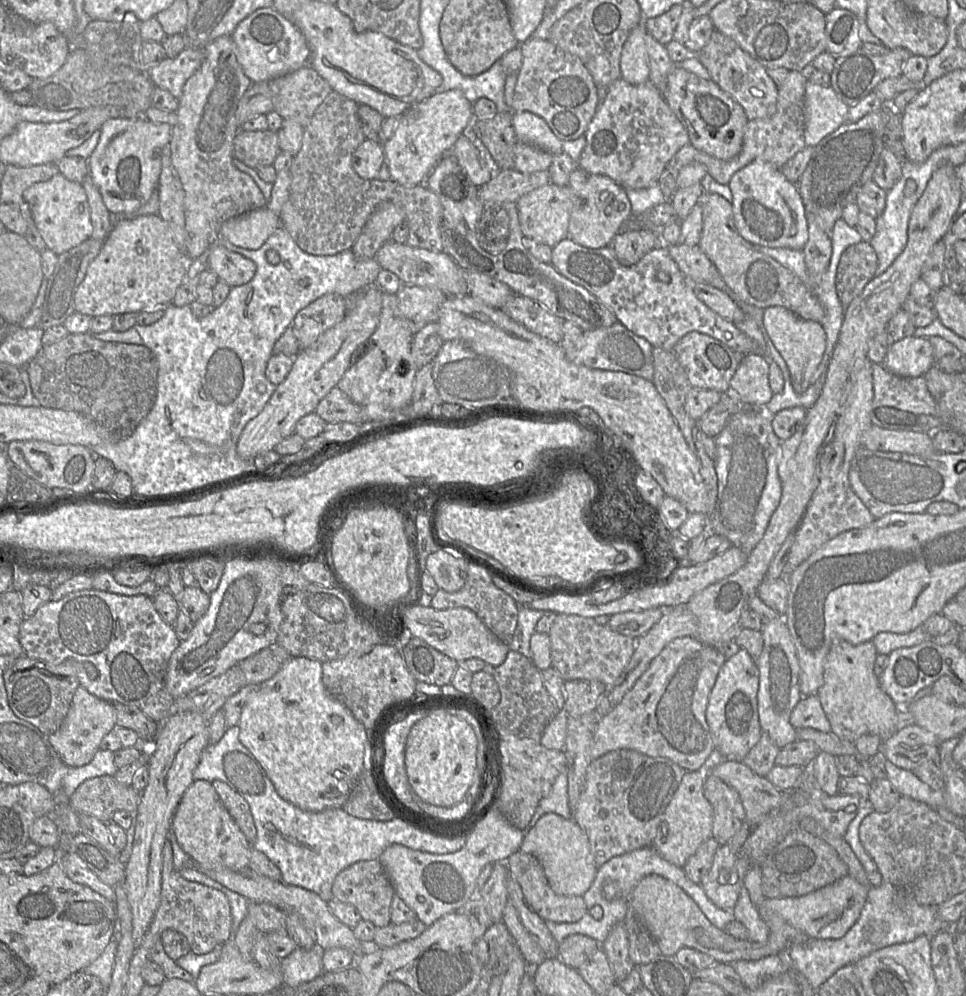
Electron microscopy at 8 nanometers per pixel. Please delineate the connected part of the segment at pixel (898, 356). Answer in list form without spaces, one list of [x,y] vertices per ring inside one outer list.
[[[914,335],[888,346],[883,363],[888,371],[905,378],[923,376],[934,364],[929,339]]]

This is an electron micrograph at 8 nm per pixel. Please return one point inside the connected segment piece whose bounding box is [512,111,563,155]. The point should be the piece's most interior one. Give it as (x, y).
(530, 128)

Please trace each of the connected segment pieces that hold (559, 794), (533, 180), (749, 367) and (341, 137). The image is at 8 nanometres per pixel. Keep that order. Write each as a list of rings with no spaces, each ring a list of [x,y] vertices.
[[[566,768],[556,777],[549,791],[539,801],[530,823],[522,830],[524,836],[535,826],[538,819],[546,813],[552,812],[565,819],[572,818],[571,809],[568,804],[567,783]]]
[[[515,169],[498,170],[491,180],[479,187],[478,197],[483,203],[484,207],[502,207],[507,202],[517,202],[517,200],[524,194],[551,183],[548,171],[541,171],[535,173],[522,173]]]
[[[760,354],[743,355],[731,379],[730,391],[751,407],[764,407],[773,396],[769,385],[769,362]]]
[[[332,90],[317,107],[309,124],[304,127],[301,149],[294,156],[290,167],[290,194],[279,214],[281,226],[289,232],[303,251],[312,255],[334,255],[351,249],[376,207],[384,201],[390,201],[405,213],[404,221],[409,226],[407,245],[443,252],[440,233],[442,206],[434,192],[422,184],[407,187],[393,180],[363,179],[352,167],[353,153],[365,140],[357,117],[358,105],[355,101]]]

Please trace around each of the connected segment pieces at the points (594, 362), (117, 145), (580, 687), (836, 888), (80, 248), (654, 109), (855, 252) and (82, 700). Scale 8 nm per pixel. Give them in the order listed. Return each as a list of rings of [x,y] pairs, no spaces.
[[[620,322],[610,327],[584,331],[584,346],[574,353],[566,353],[567,359],[577,365],[592,369],[632,374],[652,381],[654,368],[653,346],[644,338],[628,330]]]
[[[144,116],[114,117],[100,127],[101,136],[88,160],[88,174],[101,193],[103,202],[114,217],[133,215],[156,191],[161,173],[161,156],[168,147],[172,127],[168,123],[152,122]]]
[[[566,680],[564,692],[563,711],[574,717],[594,712],[599,698],[607,693],[607,687],[597,680]]]
[[[847,875],[825,887],[822,887],[803,896],[766,898],[764,900],[764,906],[770,907],[784,920],[786,920],[795,928],[807,934],[811,939],[840,939],[849,931],[849,929],[859,918],[861,910],[867,900],[869,889],[870,887],[860,884],[854,878]]]
[[[88,238],[58,255],[54,272],[48,280],[39,328],[46,330],[53,326],[63,325],[64,321],[75,312],[74,296],[76,290],[85,277],[88,265],[99,254],[102,245],[103,241]]]
[[[622,77],[608,86],[606,97],[597,108],[584,136],[586,144],[577,167],[590,174],[606,175],[624,189],[642,189],[659,183],[667,163],[677,151],[690,143],[684,125],[651,80],[635,85],[628,83]]]
[[[862,240],[843,251],[837,268],[836,292],[845,309],[875,276],[877,266],[876,251],[867,241]]]
[[[79,685],[63,723],[55,733],[48,736],[48,740],[65,765],[81,767],[91,762],[103,737],[115,727],[116,711],[113,704],[92,695]]]

